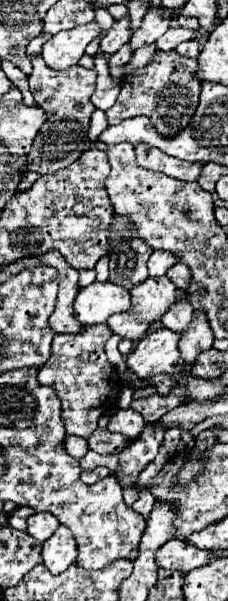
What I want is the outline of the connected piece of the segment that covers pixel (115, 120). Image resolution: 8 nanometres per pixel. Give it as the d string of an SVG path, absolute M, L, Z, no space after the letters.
M157 50L147 68L137 70L121 80L121 94L117 102L105 112L109 124L117 125L125 118L143 114L151 120L151 124L161 136L177 136L177 132L191 124L191 118L195 116L195 108L199 104L201 82L193 76L195 70L197 62L193 58L183 58L175 52Z

